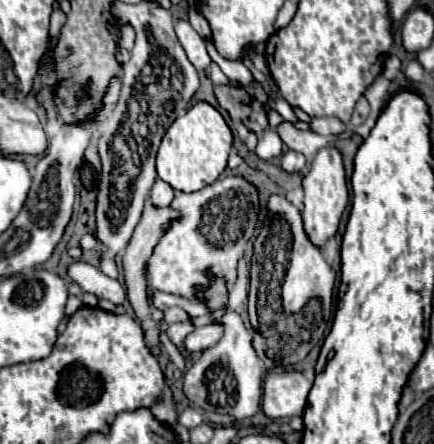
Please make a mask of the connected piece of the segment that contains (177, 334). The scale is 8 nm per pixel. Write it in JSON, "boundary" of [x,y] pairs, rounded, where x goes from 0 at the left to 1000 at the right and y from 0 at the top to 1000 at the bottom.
{"boundary":[[[394,730],[389,739],[385,739],[385,757],[394,761],[394,770],[417,788],[417,797],[431,806],[435,797],[426,797],[422,793],[422,761],[435,752],[445,743],[445,734],[440,730]]]}

